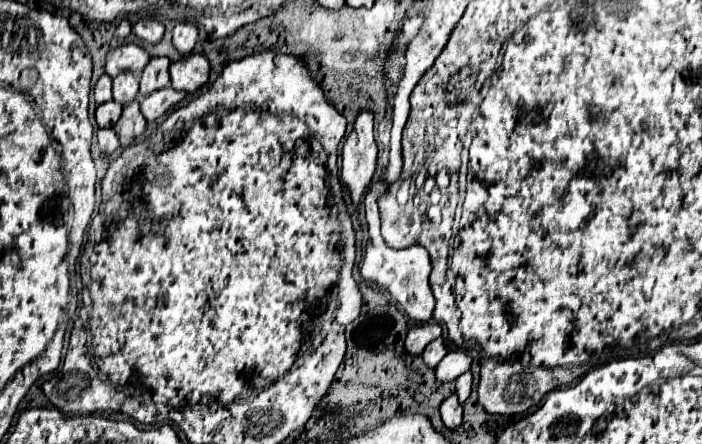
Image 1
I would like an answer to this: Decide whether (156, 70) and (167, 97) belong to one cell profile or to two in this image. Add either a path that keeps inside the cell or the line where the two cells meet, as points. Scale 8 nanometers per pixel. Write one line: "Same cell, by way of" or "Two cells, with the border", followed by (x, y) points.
Two cells, with the border (140, 98), (146, 97), (148, 96), (148, 94), (156, 92), (156, 90), (171, 87)

